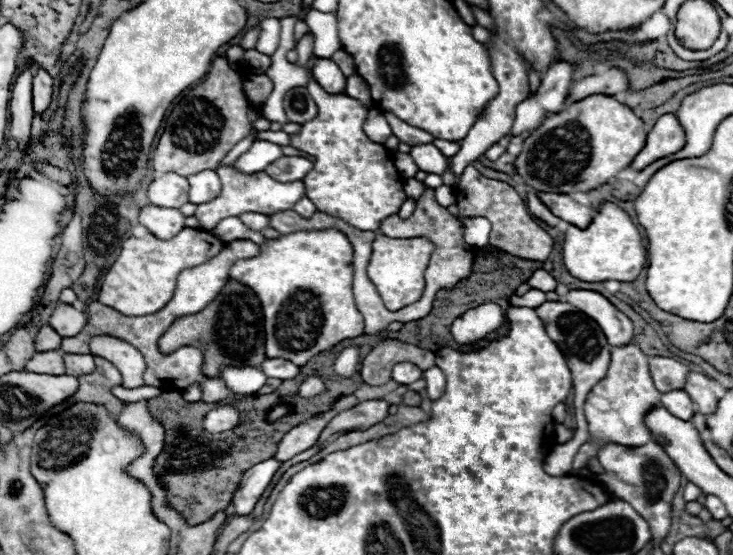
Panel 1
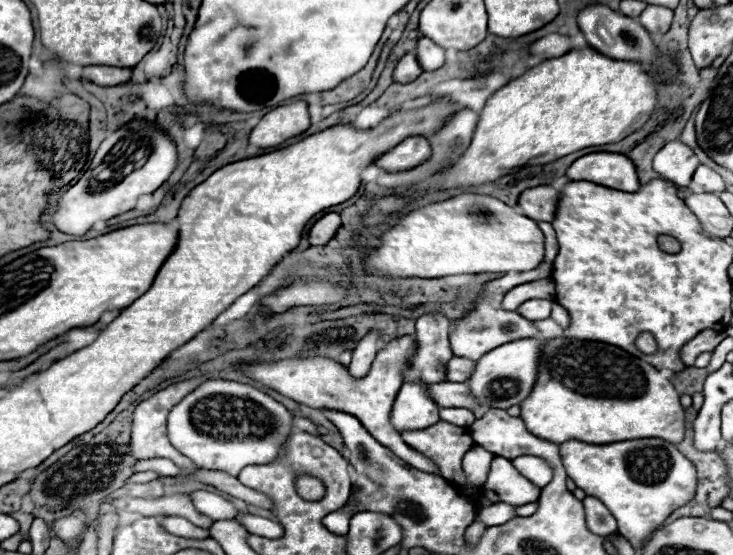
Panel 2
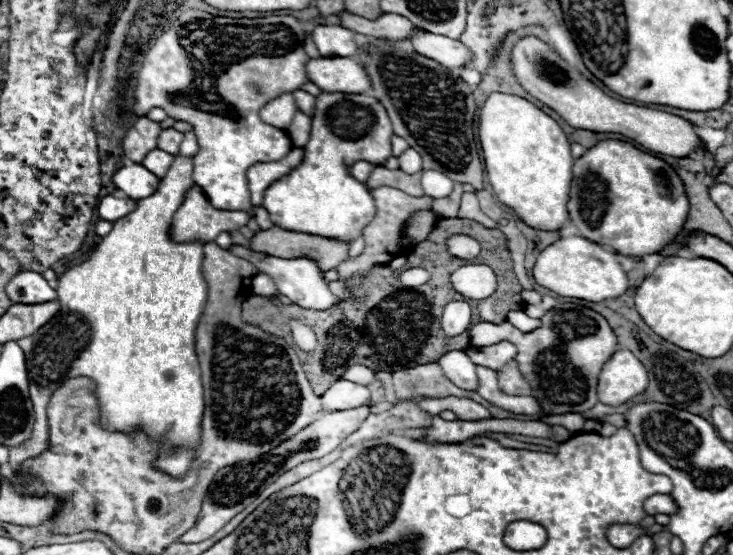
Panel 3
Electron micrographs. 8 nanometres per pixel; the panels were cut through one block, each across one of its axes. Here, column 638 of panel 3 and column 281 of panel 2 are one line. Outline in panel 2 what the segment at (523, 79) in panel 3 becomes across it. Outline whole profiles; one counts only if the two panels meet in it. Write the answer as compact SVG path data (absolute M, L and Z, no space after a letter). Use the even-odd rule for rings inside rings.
M294 102L268 112L250 132L248 142L258 148L272 148L302 134L304 130L308 130L308 126L310 126L308 104Z

